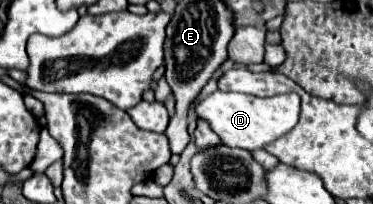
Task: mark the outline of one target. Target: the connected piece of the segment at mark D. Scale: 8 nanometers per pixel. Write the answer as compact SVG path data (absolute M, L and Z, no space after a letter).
M213 92L197 108L197 116L205 118L211 128L219 134L221 142L231 148L245 150L263 150L277 138L285 136L299 120L299 96L297 94L277 94L271 98L259 98L251 94L235 92Z

